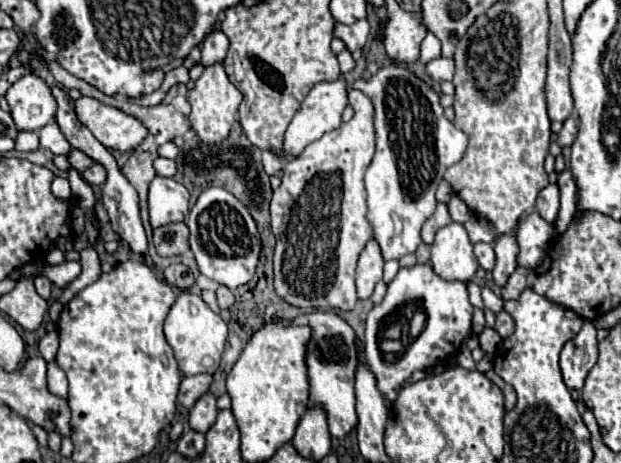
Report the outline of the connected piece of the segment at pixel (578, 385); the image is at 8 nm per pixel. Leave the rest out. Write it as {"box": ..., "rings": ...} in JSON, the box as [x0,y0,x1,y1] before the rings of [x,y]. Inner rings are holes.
{"box":[561,321,597,389],"rings":[[[585,321],[583,329],[565,343],[561,351],[561,373],[569,389],[583,389],[583,383],[597,363],[597,339],[591,321]]]}

